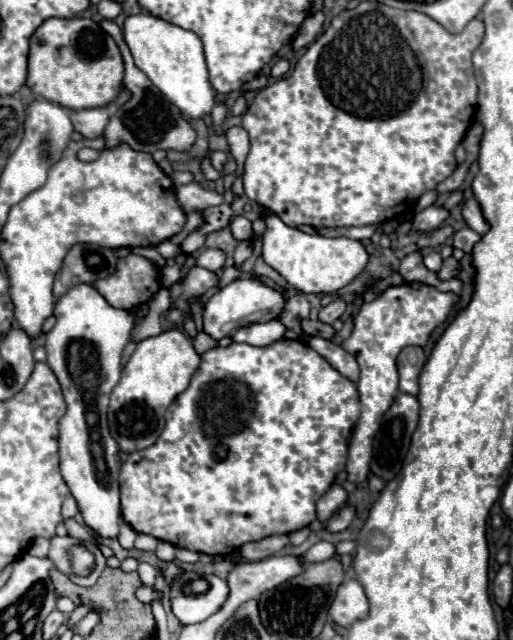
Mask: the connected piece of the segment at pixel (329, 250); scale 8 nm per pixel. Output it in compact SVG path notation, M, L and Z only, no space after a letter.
M276 214L264 216L266 230L262 236L262 258L268 266L280 272L290 286L300 292L314 292L314 294L332 294L346 284L350 284L358 274L364 272L368 264L368 252L358 240L350 238L326 238L326 236L312 236L298 228L286 226Z

